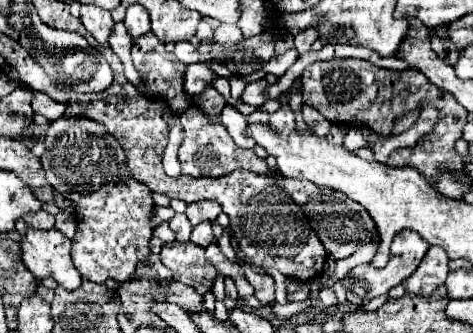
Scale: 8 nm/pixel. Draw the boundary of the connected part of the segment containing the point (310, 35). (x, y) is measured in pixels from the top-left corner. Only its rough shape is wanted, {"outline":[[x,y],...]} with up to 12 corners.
{"outline":[[318,23],[294,35],[299,54],[310,51],[319,38]]}

